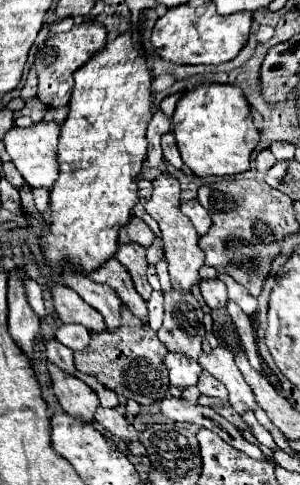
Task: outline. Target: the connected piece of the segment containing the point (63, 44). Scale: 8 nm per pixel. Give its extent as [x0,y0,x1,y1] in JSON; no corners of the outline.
[34,21,108,107]

